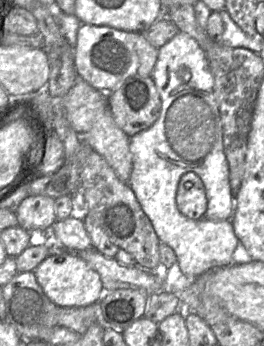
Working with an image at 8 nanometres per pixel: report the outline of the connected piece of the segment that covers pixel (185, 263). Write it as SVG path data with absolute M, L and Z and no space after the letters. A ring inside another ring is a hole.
M182 31L158 48L158 58L151 77L160 96L161 111L151 127L130 137L129 150L133 165L129 186L149 218L159 241L173 249L183 275L187 279L194 279L211 268L234 264L233 254L239 245L231 224L233 195L223 148L220 113L213 92L214 78L203 49L194 38ZM187 172L197 174L205 188L207 210L201 220L188 219L176 206L178 183Z

